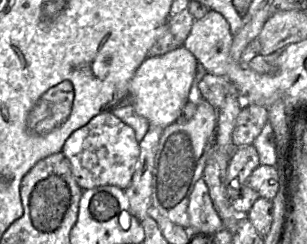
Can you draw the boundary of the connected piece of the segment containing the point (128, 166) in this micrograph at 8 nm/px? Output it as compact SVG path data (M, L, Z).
M105 111L74 131L61 152L68 159L74 179L83 191L105 185L125 190L132 180L140 146L134 130L112 111Z

